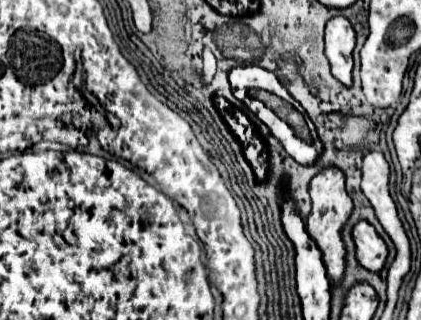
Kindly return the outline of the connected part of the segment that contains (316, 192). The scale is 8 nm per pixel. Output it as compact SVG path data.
M328 168L320 172L310 182L310 196L312 196L312 212L306 220L306 230L322 252L322 262L326 266L328 278L332 280L334 286L340 286L344 280L344 270L346 270L346 246L342 240L342 228L346 226L354 208L352 198L348 196L344 188L344 174L336 168Z

